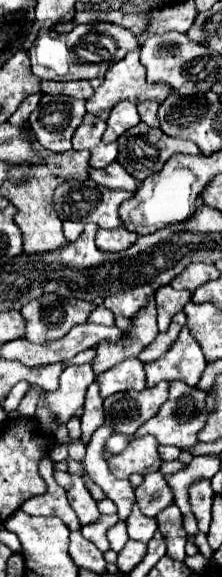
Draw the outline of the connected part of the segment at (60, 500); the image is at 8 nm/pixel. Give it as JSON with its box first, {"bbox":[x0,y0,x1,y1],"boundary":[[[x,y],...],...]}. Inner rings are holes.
{"bbox":[20,455,80,531],"boundary":[[[48,455],[42,457],[38,469],[40,469],[40,475],[46,481],[48,489],[44,495],[28,499],[20,509],[24,513],[32,513],[32,515],[56,515],[66,523],[66,527],[70,531],[80,531],[80,521],[78,521],[72,505],[66,499],[66,491],[56,483],[56,479],[52,475],[52,459]]]}

